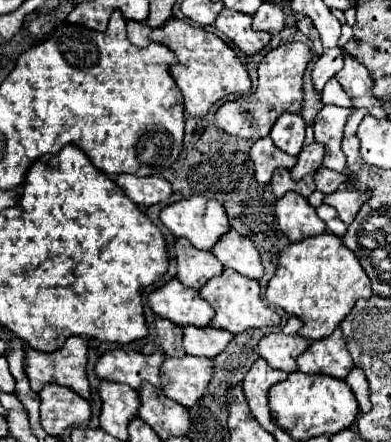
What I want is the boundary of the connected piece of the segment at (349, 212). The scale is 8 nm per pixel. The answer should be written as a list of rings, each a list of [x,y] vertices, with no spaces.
[[[340,188],[340,190],[324,196],[324,204],[336,208],[340,220],[346,224],[354,222],[358,208],[362,208],[362,204],[366,200],[370,200],[370,192],[360,192],[354,188]]]

